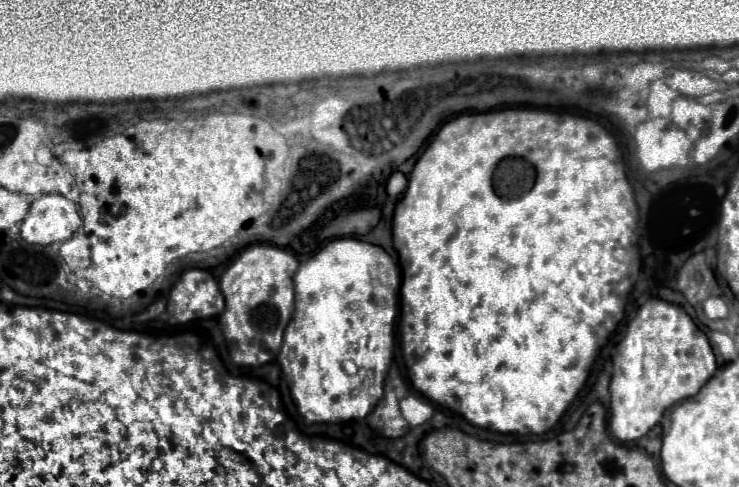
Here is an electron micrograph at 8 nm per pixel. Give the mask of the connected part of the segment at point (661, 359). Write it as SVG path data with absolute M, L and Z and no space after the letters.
M650 299L638 309L626 337L615 350L610 381L610 431L618 441L644 437L670 405L696 395L716 371L716 357L708 337L680 305L662 299Z

